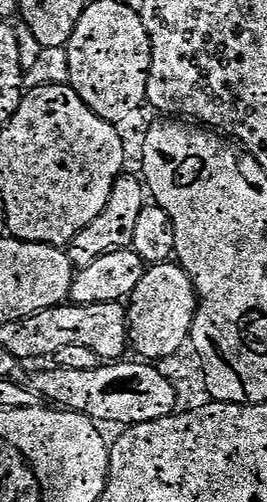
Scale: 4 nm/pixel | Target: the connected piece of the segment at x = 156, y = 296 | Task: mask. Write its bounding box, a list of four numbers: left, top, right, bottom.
[127,263,199,362]

